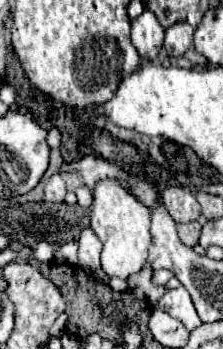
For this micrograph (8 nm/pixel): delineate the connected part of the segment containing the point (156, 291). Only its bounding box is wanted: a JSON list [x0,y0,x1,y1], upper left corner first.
[128,267,166,305]

